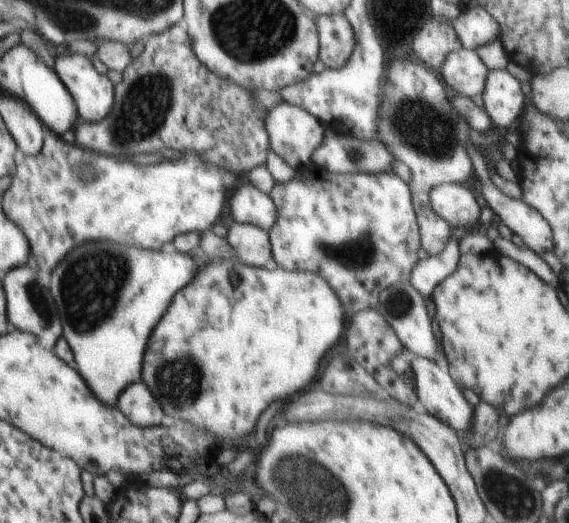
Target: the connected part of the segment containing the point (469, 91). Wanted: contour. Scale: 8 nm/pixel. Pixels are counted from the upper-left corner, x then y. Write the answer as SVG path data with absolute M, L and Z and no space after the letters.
M461 47L445 56L437 73L451 92L471 98L482 94L488 70L475 50Z

